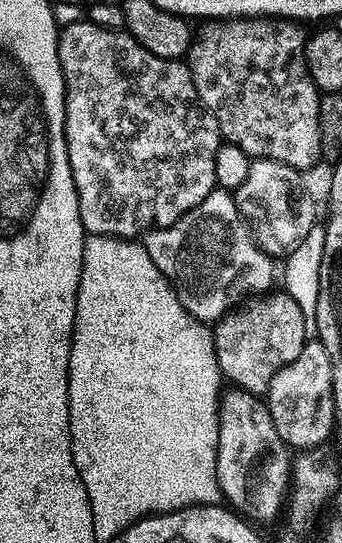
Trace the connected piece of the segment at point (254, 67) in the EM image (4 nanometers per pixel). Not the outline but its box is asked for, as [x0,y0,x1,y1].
[187,17,322,173]

